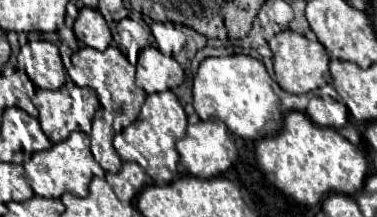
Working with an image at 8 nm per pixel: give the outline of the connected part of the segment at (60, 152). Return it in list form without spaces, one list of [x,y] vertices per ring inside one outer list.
[[[72,132],[68,140],[54,144],[50,150],[36,152],[28,162],[24,162],[28,184],[34,194],[44,198],[60,198],[64,192],[72,192],[74,196],[88,196],[88,184],[94,176],[104,178],[106,172],[100,164],[96,164],[90,152],[90,138],[84,132]]]

